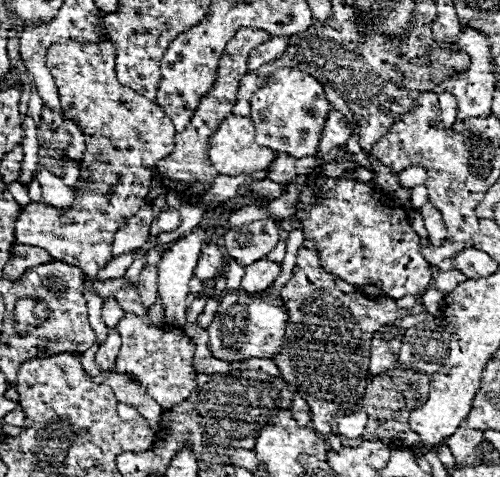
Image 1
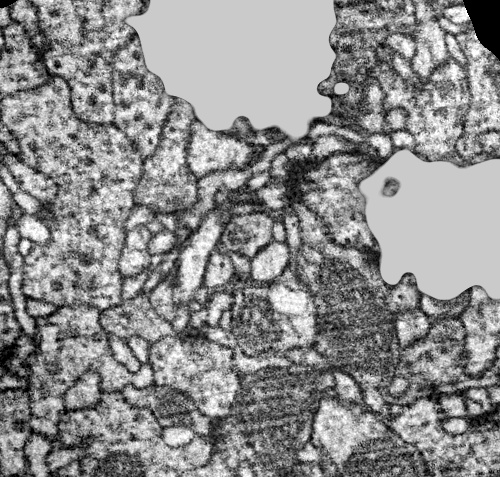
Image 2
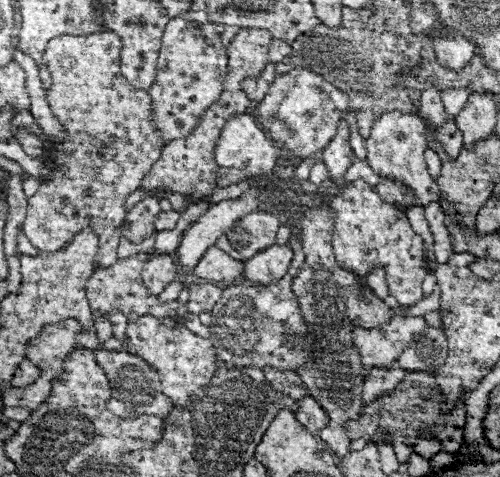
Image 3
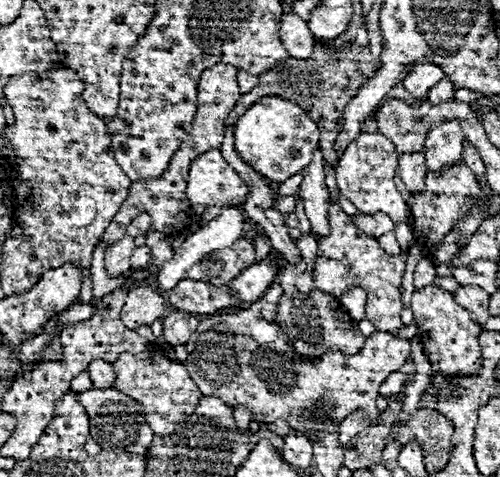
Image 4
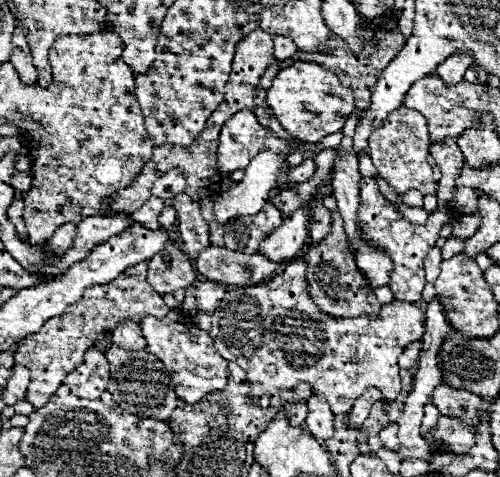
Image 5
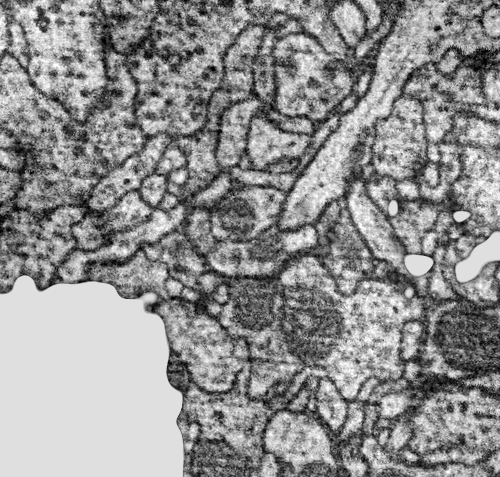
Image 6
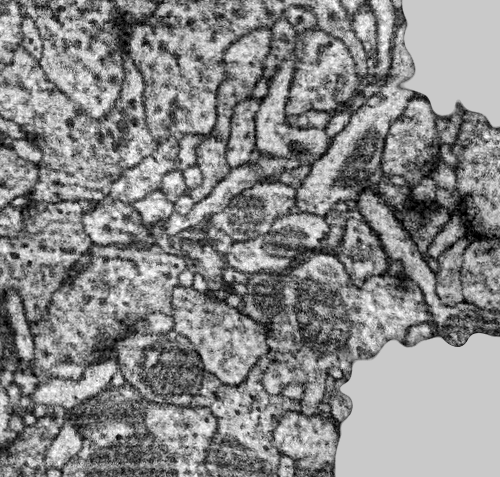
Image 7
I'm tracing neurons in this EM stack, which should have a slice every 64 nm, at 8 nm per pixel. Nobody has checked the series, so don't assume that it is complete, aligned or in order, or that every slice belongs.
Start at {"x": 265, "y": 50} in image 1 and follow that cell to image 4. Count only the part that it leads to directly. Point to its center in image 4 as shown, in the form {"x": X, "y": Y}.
{"x": 247, "y": 83}

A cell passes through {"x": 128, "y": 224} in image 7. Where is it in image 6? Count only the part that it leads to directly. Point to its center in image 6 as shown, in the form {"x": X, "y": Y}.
{"x": 89, "y": 235}

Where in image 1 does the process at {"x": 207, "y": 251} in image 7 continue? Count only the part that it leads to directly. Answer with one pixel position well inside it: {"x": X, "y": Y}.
{"x": 148, "y": 282}

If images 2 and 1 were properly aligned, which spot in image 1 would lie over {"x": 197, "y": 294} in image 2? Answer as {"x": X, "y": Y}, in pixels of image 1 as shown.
{"x": 186, "y": 281}

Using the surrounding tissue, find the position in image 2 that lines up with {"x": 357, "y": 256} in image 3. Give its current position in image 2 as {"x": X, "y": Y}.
{"x": 355, "y": 223}

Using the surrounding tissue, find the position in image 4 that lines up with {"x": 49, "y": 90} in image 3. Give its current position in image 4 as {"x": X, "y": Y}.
{"x": 15, "y": 129}

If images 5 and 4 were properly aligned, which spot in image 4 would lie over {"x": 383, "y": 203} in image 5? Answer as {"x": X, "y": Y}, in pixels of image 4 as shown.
{"x": 356, "y": 230}

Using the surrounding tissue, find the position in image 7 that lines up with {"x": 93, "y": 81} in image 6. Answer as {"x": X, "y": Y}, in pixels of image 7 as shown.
{"x": 104, "y": 75}

